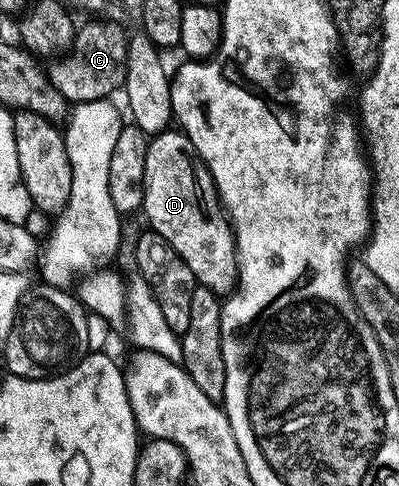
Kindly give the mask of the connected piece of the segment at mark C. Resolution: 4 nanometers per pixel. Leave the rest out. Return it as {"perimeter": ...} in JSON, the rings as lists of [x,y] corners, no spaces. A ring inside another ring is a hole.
{"perimeter":[[[93,17],[90,23],[81,23],[73,38],[73,49],[68,55],[58,58],[48,68],[49,79],[61,91],[70,104],[76,105],[108,99],[125,81],[125,63],[129,59],[129,39],[117,23],[109,19]],[[53,67],[53,68],[51,68]]]}

